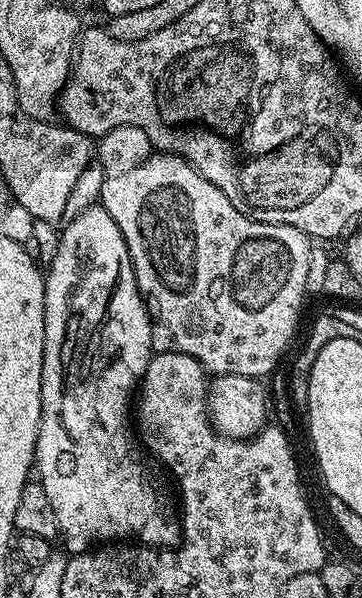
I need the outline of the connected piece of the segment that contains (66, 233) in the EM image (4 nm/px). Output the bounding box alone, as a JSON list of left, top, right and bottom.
[34,205,181,553]

